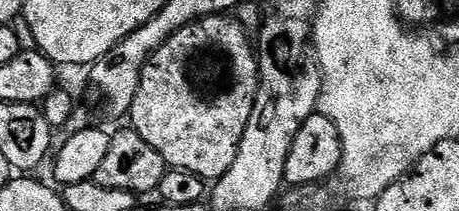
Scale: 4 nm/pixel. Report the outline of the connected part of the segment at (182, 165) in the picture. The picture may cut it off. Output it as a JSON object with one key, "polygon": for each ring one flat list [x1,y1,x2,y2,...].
{"polygon":[[231,16,198,18,196,22,190,22,188,26,176,32,145,64,143,75,137,88,137,96,133,100,129,111,129,119,131,118,129,126,130,129,139,133,141,140,145,140,145,144,151,145,156,152,161,152,161,156,167,161,170,169,193,172,197,177,204,180,217,180,221,176,225,176,225,172,229,172,229,168,233,168,233,164,237,160,241,136,245,136,245,128,249,124,249,116,253,116,253,104,259,91,259,59,257,50,253,45,252,39,251,42,247,39,246,33,248,34,248,31,243,23]]}

